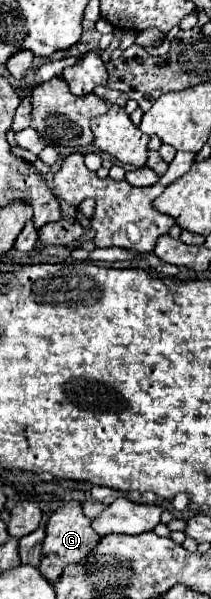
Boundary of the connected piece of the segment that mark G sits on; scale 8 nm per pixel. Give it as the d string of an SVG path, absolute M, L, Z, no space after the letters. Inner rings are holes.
M69 501L61 509L57 509L49 517L45 531L47 531L47 537L45 537L43 549L41 549L39 571L45 575L45 579L49 583L57 583L61 579L61 571L65 571L65 567L71 563L83 561L93 551L93 545L97 545L97 541L99 541L99 535L93 531L91 519L83 513L83 507L79 501Z

